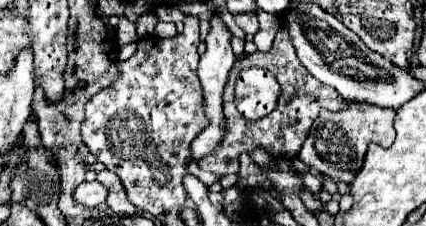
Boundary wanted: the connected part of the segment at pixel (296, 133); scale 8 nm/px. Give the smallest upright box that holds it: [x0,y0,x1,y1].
[199,18,343,176]

